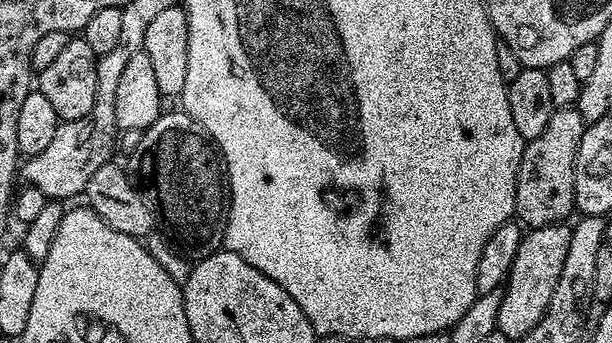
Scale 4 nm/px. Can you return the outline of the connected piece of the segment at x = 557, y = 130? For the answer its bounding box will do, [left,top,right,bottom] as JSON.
[515,108,585,229]

